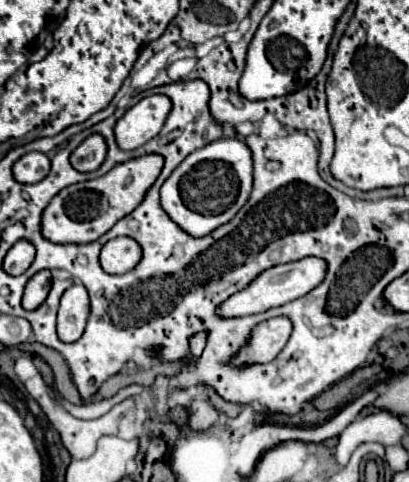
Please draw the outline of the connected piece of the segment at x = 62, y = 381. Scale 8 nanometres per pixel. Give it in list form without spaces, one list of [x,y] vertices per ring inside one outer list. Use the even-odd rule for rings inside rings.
[[[22,342],[22,344],[18,344],[16,348],[24,350],[24,352],[30,352],[30,354],[42,356],[42,358],[50,364],[50,368],[52,368],[52,372],[54,372],[54,382],[56,382],[58,392],[60,392],[68,402],[72,402],[72,404],[84,404],[84,400],[80,398],[76,386],[74,386],[74,382],[72,382],[72,378],[70,378],[70,368],[68,368],[68,364],[66,364],[66,360],[62,358],[60,352],[48,348],[48,346],[44,346],[44,344],[40,344],[40,342]]]

